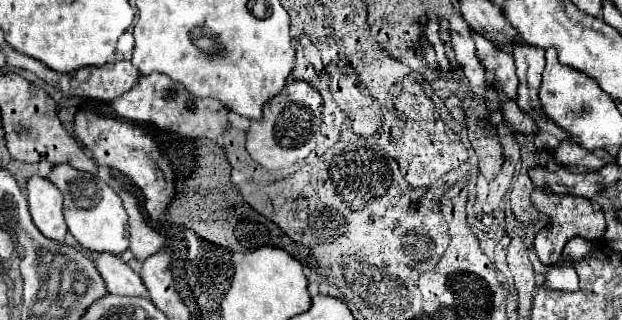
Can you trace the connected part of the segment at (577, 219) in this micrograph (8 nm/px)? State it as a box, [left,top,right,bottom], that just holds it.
[531,189,605,265]

